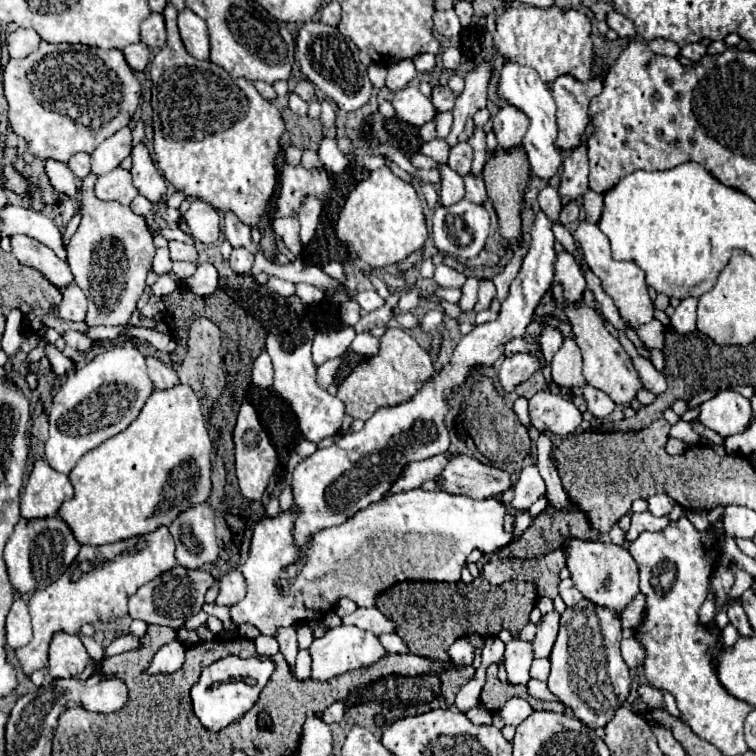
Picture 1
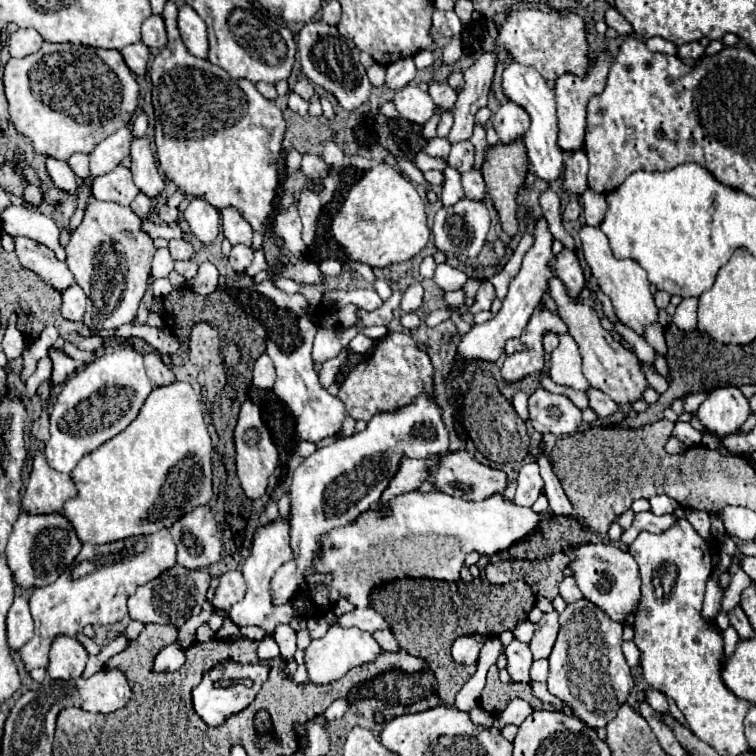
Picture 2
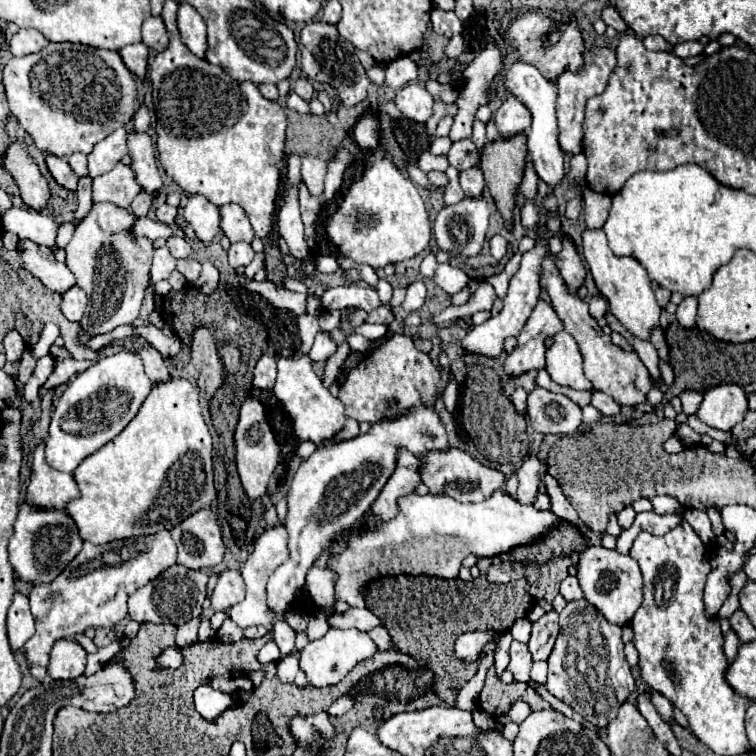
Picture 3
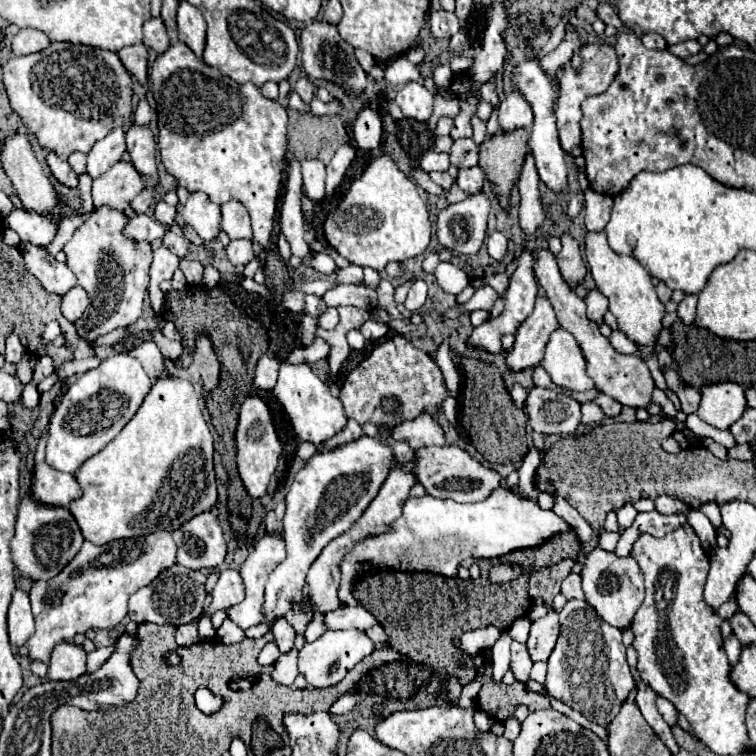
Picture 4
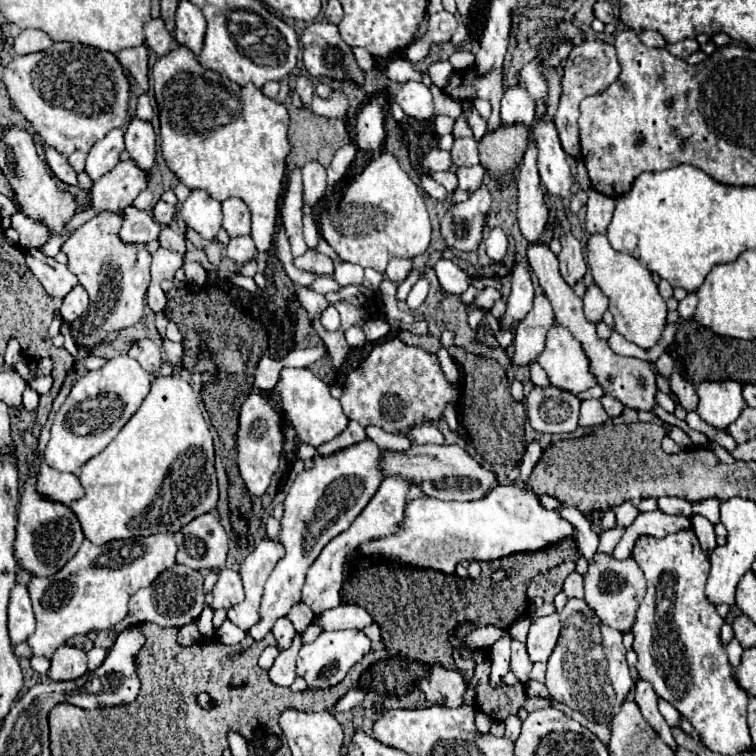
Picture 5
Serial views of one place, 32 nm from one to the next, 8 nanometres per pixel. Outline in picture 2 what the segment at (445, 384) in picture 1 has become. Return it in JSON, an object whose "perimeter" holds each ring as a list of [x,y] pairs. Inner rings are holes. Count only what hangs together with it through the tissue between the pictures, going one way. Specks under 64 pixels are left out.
{"perimeter":[[[538,220],[536,222],[536,230],[534,230],[534,246],[524,254],[522,260],[522,268],[520,272],[512,278],[510,282],[510,290],[508,296],[502,302],[502,310],[488,322],[480,324],[480,326],[472,326],[472,330],[460,340],[458,344],[458,358],[460,360],[468,360],[468,358],[482,358],[482,360],[498,360],[504,352],[504,342],[508,338],[520,336],[524,332],[524,326],[528,324],[536,304],[542,300],[542,294],[546,290],[546,282],[552,276],[548,262],[554,258],[552,254],[552,234],[548,230],[546,220]],[[434,394],[418,396],[418,400],[396,412],[376,414],[364,432],[350,438],[338,438],[326,448],[318,448],[294,472],[290,486],[290,546],[294,558],[278,568],[270,580],[272,604],[284,604],[296,598],[304,572],[322,546],[322,536],[334,528],[352,524],[362,512],[370,510],[390,478],[396,474],[402,454],[412,458],[430,458],[448,452],[448,432]]]}

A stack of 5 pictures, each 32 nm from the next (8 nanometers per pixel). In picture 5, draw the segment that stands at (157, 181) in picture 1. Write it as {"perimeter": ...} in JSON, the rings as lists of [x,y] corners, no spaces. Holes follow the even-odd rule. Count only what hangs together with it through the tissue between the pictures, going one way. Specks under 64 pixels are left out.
{"perimeter":[[[132,114],[130,124],[124,132],[124,142],[126,142],[126,150],[130,152],[130,158],[136,160],[140,168],[150,172],[154,166],[154,152],[156,152],[156,134],[152,124]]]}

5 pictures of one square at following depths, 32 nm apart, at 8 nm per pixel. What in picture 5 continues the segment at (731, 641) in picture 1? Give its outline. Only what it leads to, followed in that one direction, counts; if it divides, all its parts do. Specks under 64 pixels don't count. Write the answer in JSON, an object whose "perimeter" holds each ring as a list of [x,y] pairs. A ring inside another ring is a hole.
{"perimeter":[[[734,638],[728,646],[726,646],[726,652],[728,652],[728,658],[730,658],[730,664],[736,668],[742,660],[742,654],[744,654],[744,648],[740,646],[740,642]]]}

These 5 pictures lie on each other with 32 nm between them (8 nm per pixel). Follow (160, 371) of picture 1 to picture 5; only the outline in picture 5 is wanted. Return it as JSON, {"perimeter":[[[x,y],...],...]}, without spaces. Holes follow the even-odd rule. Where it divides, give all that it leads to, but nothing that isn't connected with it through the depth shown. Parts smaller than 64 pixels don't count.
{"perimeter":[[[142,338],[138,342],[132,344],[130,352],[128,352],[134,360],[140,362],[140,366],[148,372],[148,374],[154,374],[160,364],[162,364],[162,354],[160,354],[160,344],[152,338]]]}

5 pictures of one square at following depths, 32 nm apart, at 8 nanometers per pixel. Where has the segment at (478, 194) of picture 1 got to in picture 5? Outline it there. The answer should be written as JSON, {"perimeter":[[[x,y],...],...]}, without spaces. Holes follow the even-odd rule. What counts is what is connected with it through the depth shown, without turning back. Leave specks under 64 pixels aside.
{"perimeter":[[[478,164],[478,166],[460,166],[456,170],[456,176],[458,176],[458,182],[460,182],[460,188],[462,190],[468,190],[468,192],[474,192],[480,184],[482,184],[482,176],[484,176],[484,168]]]}

